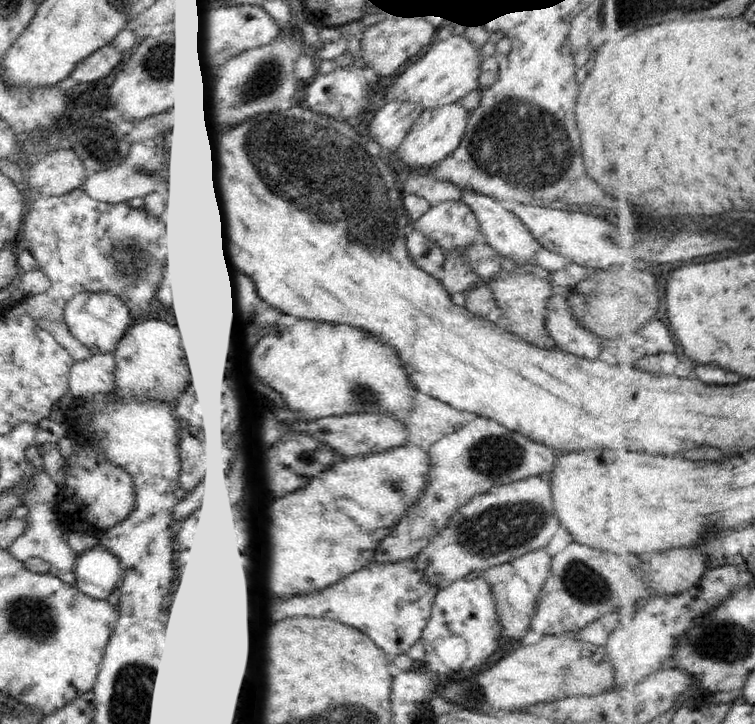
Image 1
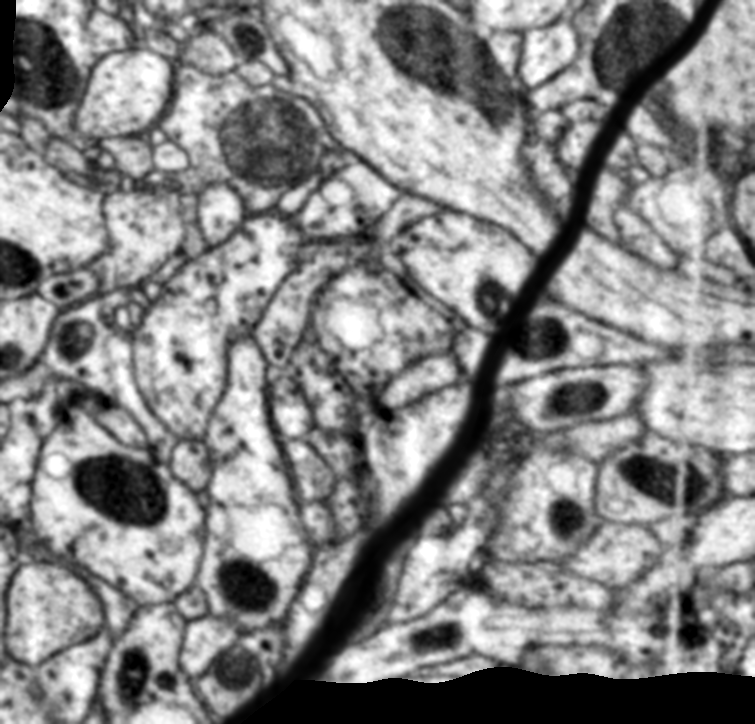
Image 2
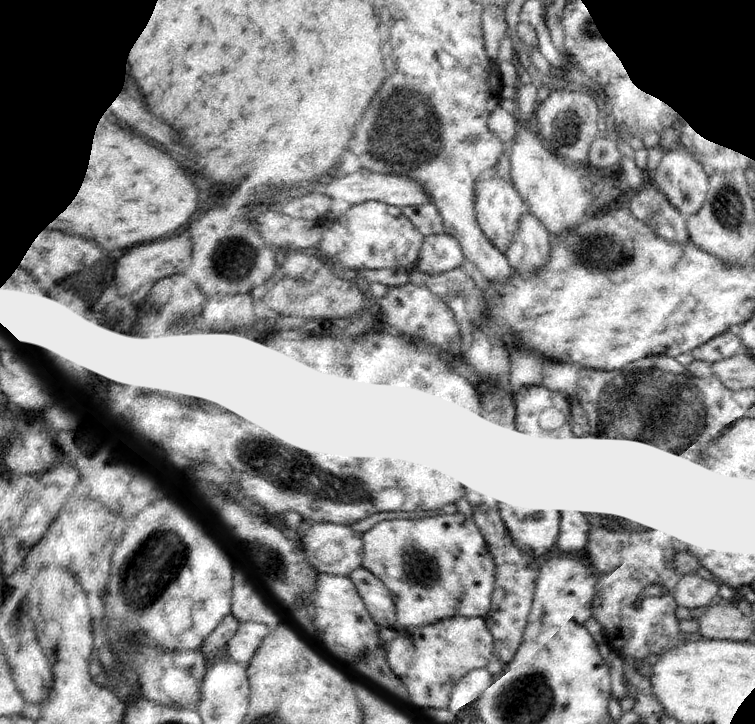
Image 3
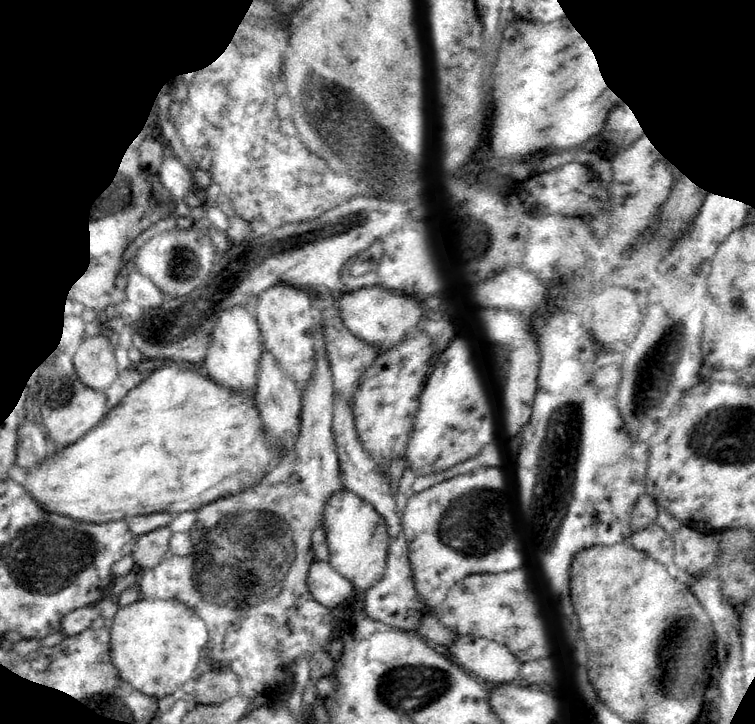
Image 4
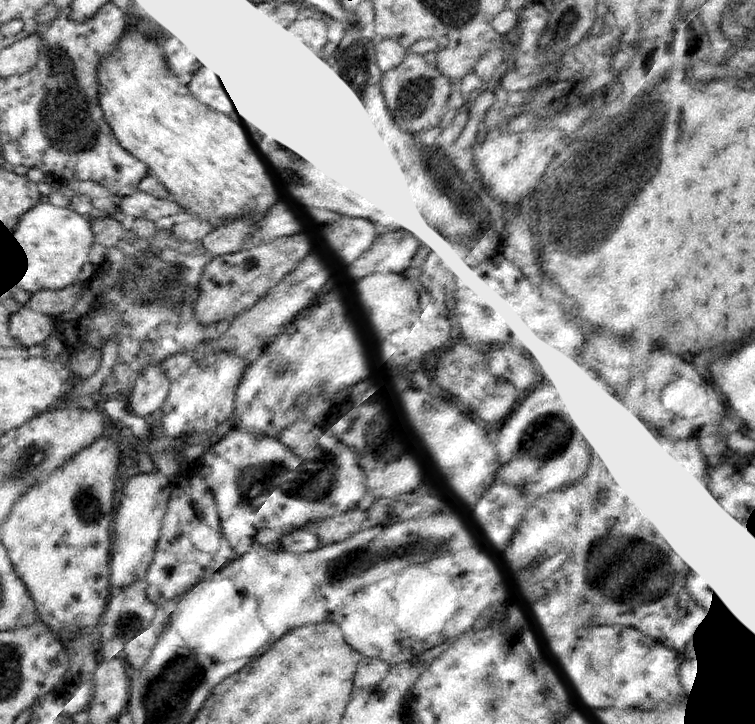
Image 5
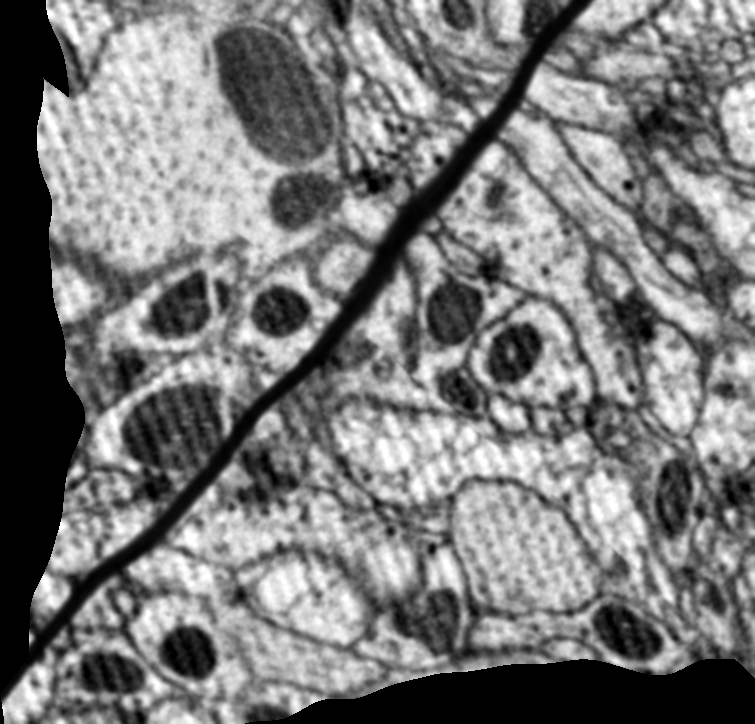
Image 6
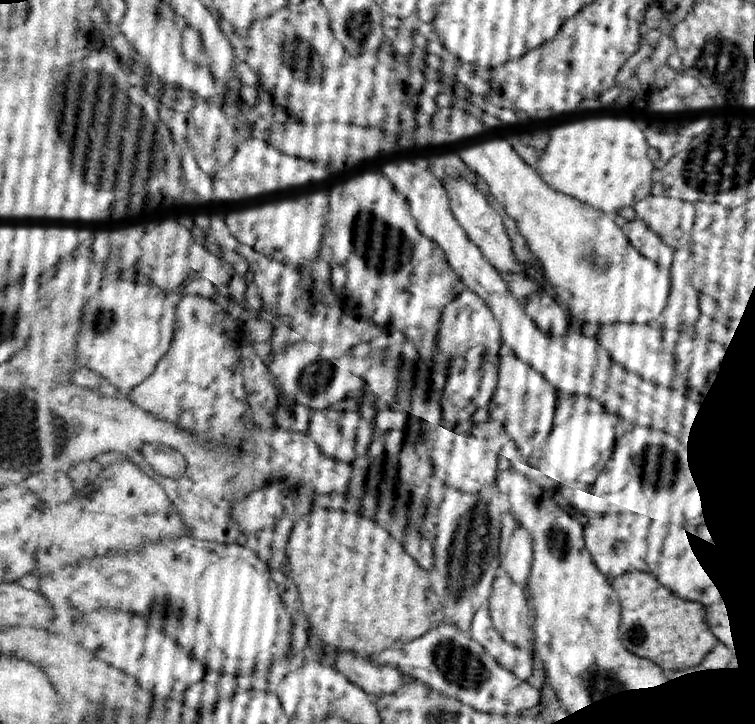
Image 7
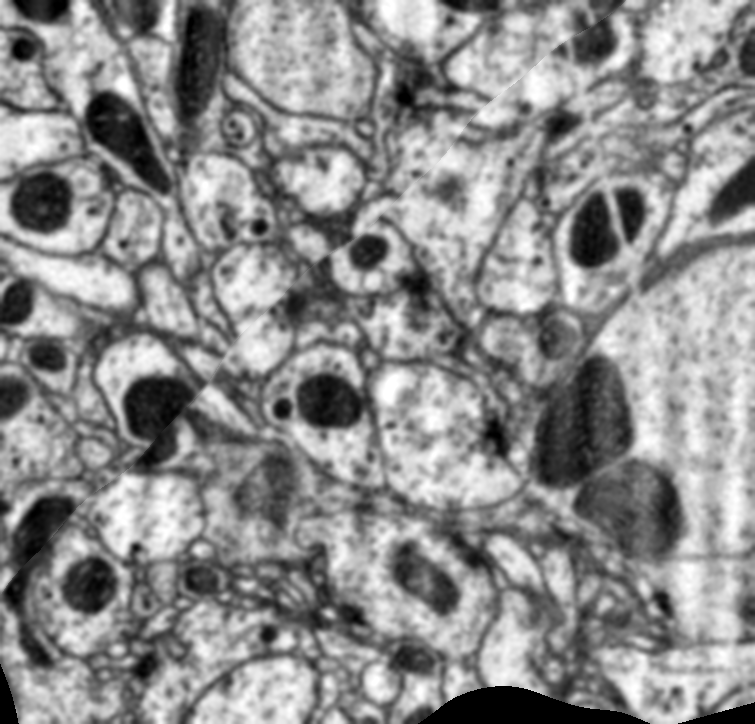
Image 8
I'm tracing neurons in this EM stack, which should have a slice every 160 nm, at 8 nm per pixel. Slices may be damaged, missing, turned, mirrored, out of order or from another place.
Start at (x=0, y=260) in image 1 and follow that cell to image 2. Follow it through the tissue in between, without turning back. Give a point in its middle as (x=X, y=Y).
(x=133, y=155)

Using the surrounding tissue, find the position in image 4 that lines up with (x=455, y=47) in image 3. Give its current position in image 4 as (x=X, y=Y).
(x=231, y=134)

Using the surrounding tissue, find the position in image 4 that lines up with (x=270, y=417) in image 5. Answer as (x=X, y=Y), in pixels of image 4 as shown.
(x=411, y=494)

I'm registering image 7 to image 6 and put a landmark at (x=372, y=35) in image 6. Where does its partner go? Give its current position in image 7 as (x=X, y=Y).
(x=201, y=65)

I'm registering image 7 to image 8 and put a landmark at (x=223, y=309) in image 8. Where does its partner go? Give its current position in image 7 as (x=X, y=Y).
(x=499, y=349)

